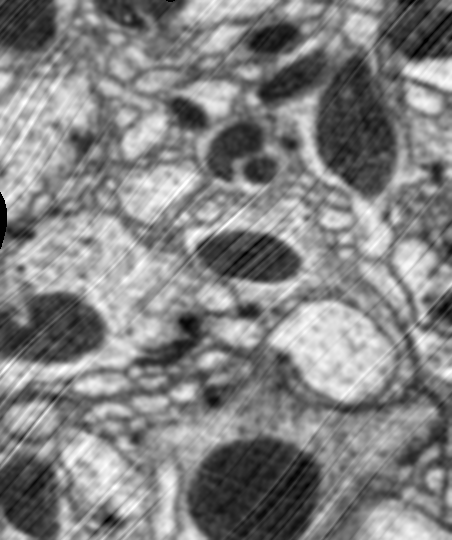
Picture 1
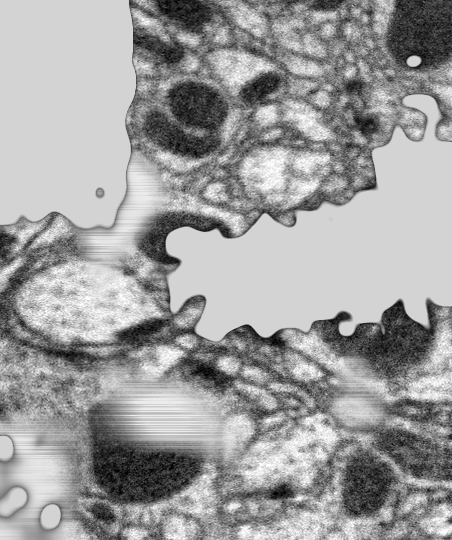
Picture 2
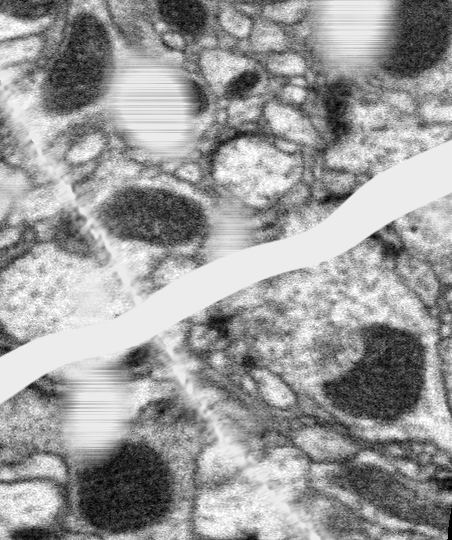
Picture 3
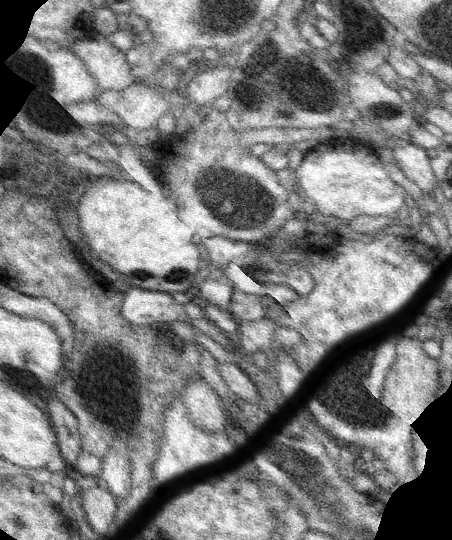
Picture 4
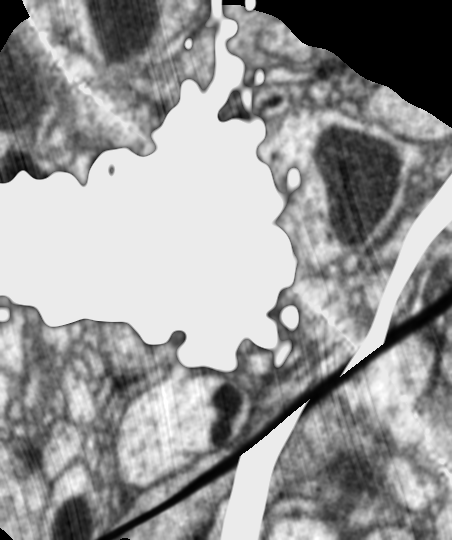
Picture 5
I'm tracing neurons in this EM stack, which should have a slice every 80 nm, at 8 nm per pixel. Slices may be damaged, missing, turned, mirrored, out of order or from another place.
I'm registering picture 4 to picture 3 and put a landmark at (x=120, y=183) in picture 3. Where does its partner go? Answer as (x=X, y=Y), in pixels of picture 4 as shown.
(x=216, y=147)

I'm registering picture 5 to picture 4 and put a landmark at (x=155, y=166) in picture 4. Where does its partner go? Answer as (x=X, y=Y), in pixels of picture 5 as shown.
(x=126, y=397)

